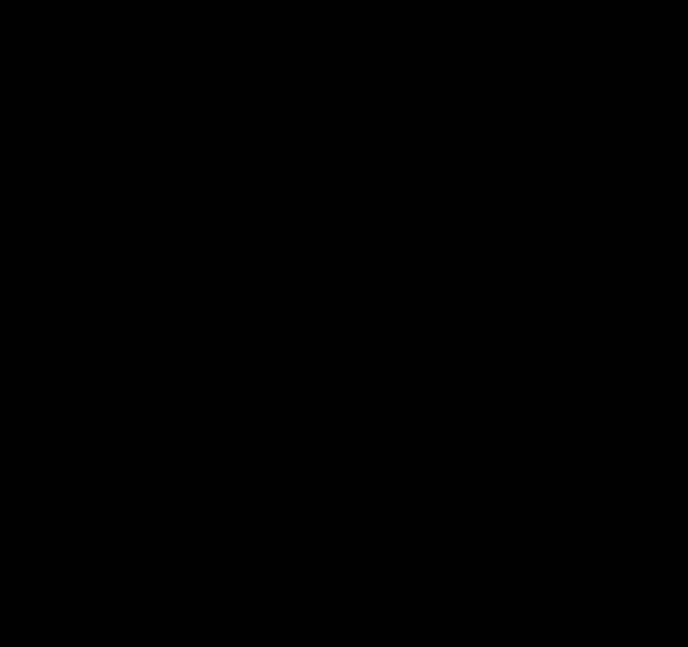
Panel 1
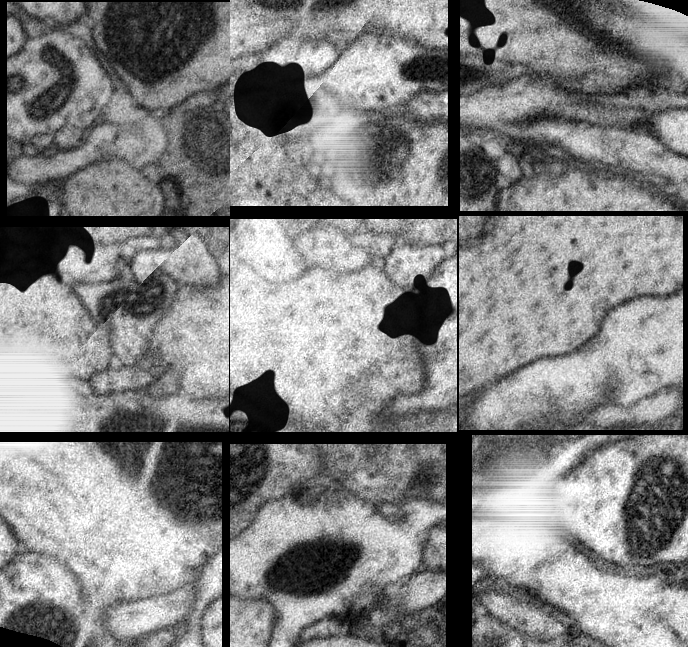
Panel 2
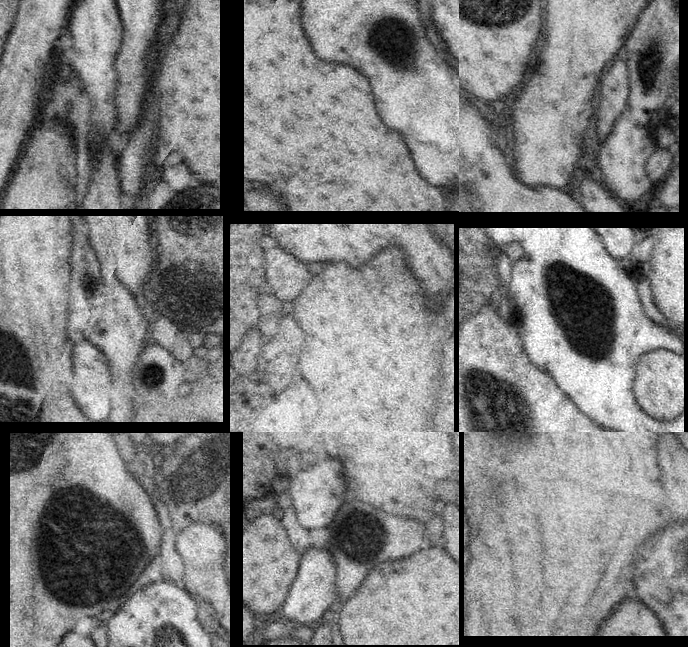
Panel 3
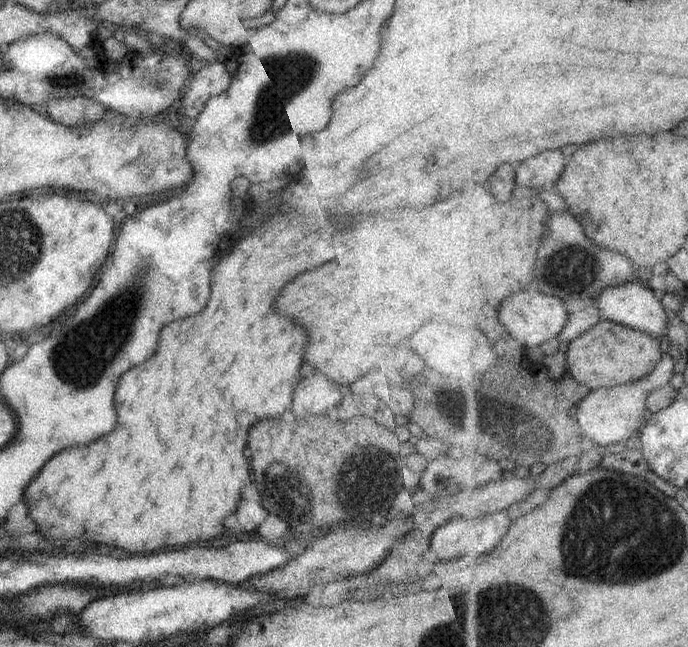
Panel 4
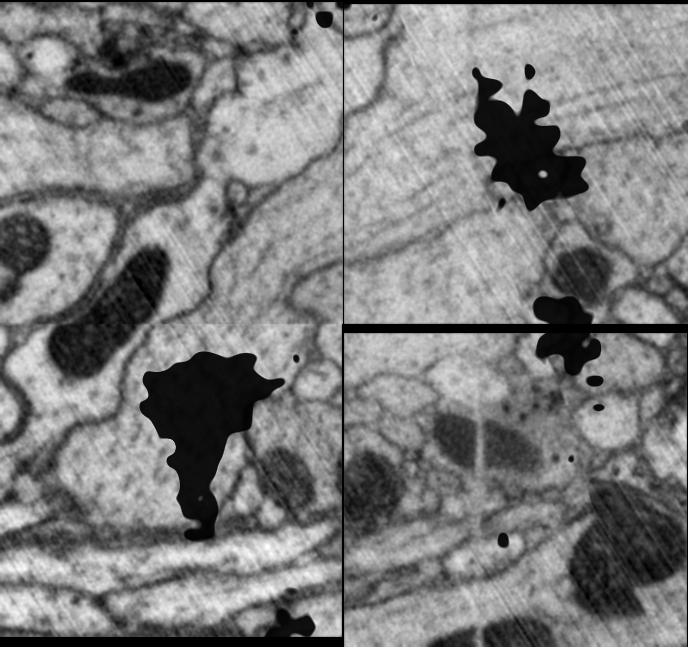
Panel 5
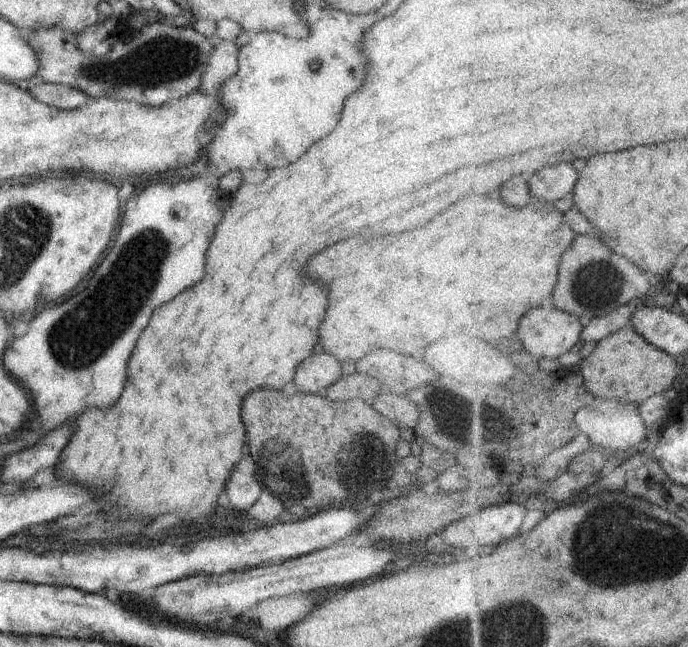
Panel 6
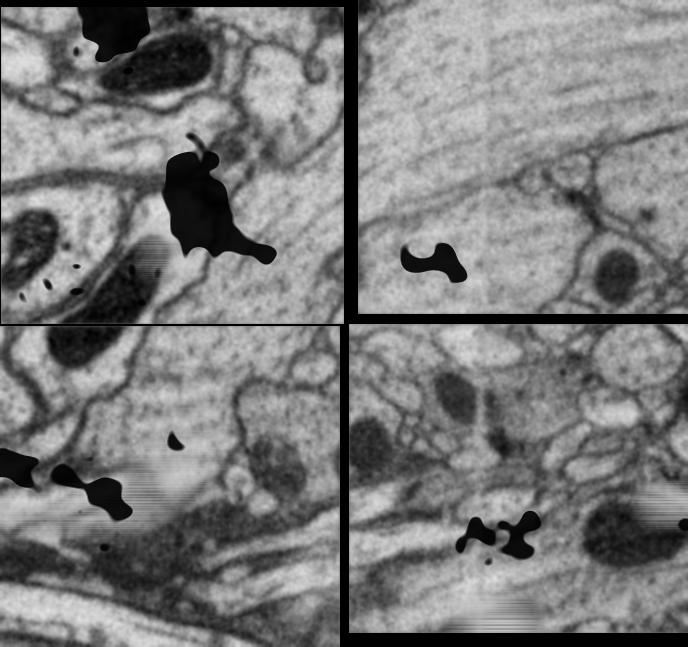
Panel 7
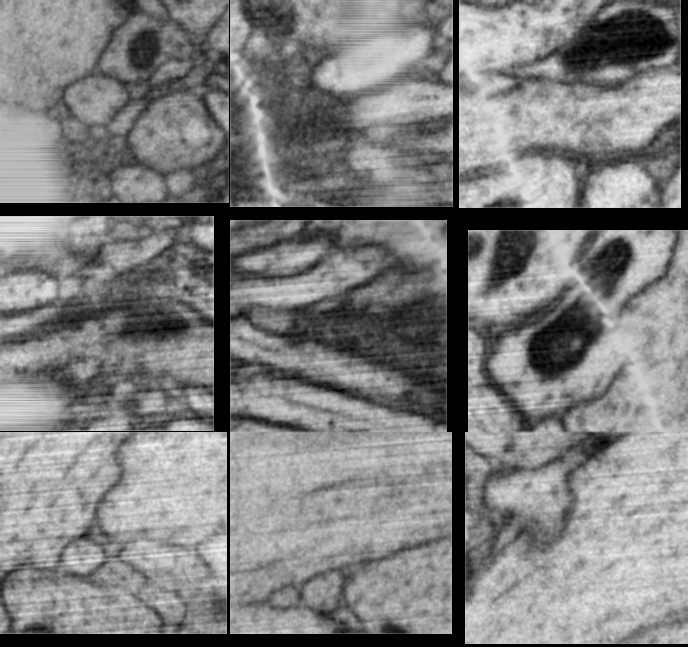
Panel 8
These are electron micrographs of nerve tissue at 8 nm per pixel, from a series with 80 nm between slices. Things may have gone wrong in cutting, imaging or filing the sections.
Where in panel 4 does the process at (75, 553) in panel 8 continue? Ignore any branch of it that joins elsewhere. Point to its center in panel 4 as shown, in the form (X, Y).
(316, 395)

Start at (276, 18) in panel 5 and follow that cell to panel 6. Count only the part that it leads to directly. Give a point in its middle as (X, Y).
(259, 0)

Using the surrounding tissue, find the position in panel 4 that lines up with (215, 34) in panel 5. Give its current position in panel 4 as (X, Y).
(215, 31)

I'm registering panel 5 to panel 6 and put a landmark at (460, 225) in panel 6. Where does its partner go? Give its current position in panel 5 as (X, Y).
(465, 241)

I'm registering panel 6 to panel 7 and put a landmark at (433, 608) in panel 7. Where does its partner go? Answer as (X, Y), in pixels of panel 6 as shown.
(428, 623)

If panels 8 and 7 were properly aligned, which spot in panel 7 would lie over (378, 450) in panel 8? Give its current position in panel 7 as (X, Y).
(631, 28)

